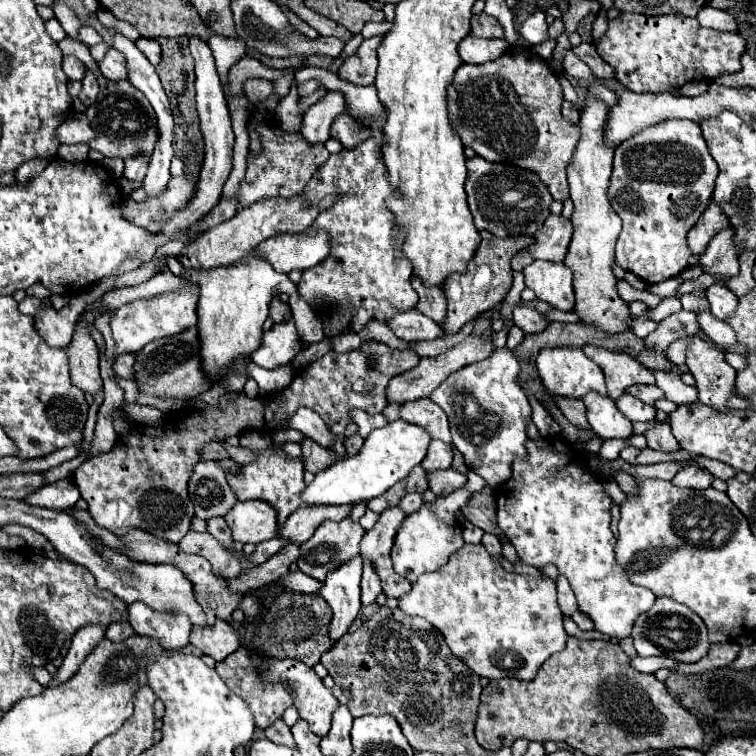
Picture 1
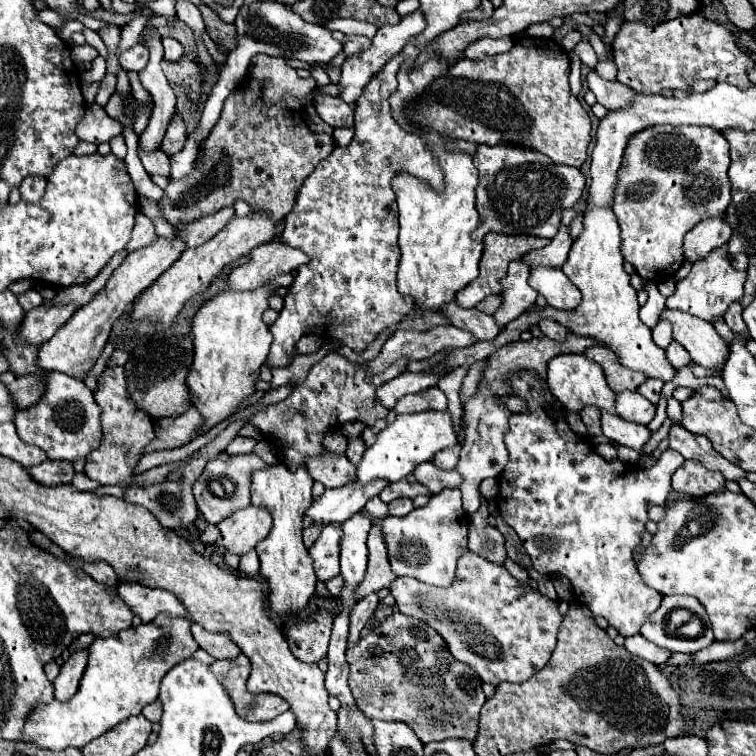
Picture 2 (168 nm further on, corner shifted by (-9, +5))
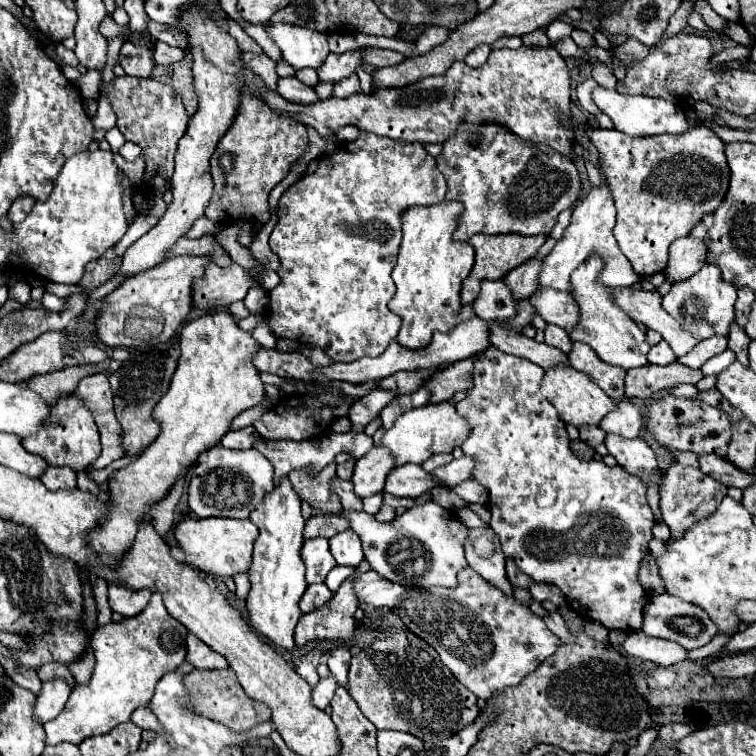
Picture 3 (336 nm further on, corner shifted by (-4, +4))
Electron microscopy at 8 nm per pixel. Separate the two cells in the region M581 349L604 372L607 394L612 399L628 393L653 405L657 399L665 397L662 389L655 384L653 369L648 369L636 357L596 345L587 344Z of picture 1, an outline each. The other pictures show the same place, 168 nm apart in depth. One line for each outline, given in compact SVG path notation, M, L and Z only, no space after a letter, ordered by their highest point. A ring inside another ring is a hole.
M589 344L581 349L604 372L607 394L612 399L621 397L632 385L656 383L653 369L648 369L630 354Z
M636 384L632 385L630 388L626 388L625 393L633 395L634 398L638 397L646 404L653 405L657 399L665 397L662 389L659 389L656 384L654 385L644 385Z

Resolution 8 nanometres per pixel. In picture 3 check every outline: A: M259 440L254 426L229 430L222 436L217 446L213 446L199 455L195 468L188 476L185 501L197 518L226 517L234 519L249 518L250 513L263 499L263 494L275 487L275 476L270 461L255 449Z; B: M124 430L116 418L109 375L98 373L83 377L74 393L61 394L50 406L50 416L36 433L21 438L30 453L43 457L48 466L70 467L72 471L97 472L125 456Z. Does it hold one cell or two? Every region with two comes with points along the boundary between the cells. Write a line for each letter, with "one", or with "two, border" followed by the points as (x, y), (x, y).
A: two, border (219, 444), (231, 449), (246, 449), (253, 446)
B: two, border (75, 391), (89, 409), (95, 421), (100, 440), (100, 451), (85, 470)

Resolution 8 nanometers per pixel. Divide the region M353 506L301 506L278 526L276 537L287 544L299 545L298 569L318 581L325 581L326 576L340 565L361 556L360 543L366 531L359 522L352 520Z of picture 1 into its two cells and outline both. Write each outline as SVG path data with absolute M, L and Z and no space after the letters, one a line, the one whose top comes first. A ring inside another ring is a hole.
M301 506L278 526L276 537L287 544L302 546L323 521L342 521L351 516L353 506Z
M347 516L342 521L326 520L323 521L318 529L314 531L312 537L307 539L302 546L299 546L299 557L296 560L298 569L318 581L325 581L326 576L340 565L361 556L360 543L366 531L360 526L359 522L352 520L352 516Z

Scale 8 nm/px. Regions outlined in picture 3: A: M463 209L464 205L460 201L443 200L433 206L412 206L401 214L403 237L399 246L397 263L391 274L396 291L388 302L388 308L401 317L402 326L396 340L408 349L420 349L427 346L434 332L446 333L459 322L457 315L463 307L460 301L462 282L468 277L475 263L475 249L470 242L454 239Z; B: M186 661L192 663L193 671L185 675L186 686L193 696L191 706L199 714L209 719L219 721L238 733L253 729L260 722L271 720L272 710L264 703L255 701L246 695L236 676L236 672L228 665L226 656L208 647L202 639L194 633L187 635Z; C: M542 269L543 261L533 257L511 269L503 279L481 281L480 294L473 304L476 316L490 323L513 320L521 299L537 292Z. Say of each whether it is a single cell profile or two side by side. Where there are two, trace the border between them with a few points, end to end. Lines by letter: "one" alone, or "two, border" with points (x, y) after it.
A: one
B: two, border (228, 667), (219, 669), (196, 668)
C: two, border (503, 278), (512, 292), (520, 299)

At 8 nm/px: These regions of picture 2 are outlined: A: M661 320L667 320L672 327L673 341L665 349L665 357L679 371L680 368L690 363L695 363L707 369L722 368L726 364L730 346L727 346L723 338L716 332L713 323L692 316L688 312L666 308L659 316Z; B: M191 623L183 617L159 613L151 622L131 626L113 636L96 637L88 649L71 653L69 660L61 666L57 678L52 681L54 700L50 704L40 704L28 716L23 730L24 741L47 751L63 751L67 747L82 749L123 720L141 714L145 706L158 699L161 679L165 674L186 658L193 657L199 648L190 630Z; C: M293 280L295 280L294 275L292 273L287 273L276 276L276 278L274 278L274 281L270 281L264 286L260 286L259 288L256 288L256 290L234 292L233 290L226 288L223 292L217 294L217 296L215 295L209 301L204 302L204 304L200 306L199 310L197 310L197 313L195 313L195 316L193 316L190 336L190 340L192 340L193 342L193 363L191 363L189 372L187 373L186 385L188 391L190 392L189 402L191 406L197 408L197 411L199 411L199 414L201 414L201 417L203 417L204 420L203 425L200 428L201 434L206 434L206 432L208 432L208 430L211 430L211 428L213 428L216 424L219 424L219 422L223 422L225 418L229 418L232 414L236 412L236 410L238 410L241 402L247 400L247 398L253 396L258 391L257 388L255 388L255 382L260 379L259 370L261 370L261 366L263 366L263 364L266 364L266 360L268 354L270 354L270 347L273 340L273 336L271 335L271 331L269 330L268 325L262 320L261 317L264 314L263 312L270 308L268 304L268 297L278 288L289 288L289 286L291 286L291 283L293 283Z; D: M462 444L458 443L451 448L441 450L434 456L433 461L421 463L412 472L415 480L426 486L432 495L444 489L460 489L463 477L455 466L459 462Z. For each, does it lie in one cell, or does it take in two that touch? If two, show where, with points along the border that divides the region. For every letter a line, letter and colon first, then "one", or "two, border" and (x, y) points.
A: two, border (673, 341), (676, 341), (687, 352), (692, 362)
B: two, border (88, 649), (86, 665), (78, 688), (66, 701), (54, 699)
C: one
D: two, border (432, 463), (442, 469), (454, 469)

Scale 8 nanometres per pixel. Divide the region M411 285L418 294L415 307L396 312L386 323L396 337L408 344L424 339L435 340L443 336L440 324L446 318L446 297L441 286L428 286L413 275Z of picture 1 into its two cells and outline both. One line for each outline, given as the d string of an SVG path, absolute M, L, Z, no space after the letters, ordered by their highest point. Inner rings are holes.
M413 275L411 278L411 285L419 298L415 307L435 323L443 323L447 311L447 300L443 288L441 286L426 285L417 275Z
M417 307L396 312L387 319L386 323L396 337L408 342L408 344L424 339L435 340L443 336L440 324L430 320L430 317L422 314Z

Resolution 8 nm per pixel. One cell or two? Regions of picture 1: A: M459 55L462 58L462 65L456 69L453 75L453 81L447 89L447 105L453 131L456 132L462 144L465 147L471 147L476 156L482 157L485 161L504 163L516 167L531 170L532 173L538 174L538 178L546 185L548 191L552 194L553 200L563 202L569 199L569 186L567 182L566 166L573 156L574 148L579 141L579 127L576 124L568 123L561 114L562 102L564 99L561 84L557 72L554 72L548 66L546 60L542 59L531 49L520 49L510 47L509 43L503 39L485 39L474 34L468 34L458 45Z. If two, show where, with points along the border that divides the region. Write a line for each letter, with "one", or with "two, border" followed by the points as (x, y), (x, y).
A: two, border (510, 47), (505, 53), (485, 62), (463, 62)

